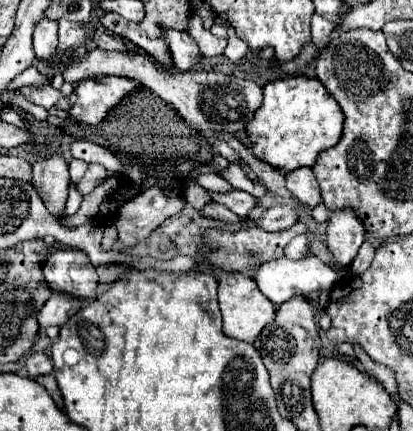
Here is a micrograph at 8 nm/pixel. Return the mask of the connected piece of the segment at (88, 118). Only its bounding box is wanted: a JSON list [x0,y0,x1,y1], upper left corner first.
[66,76,138,124]

